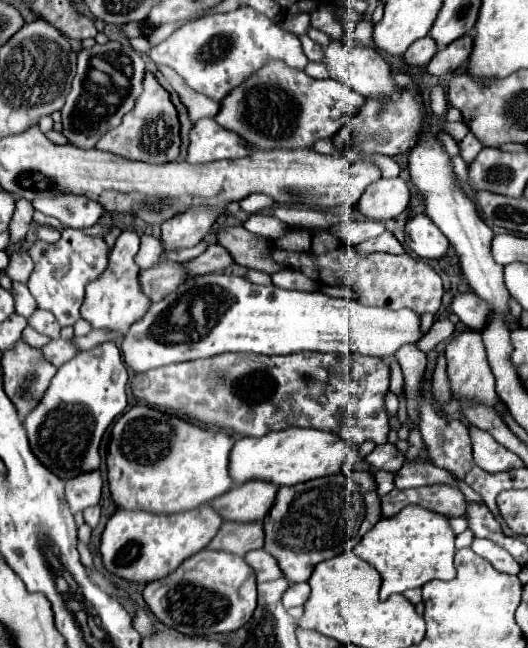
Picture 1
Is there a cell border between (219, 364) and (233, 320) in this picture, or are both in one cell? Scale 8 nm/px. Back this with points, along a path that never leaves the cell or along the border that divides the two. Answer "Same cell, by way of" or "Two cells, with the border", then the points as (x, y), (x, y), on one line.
Two cells, with the border (140, 373), (150, 371), (150, 369), (157, 369), (158, 367), (165, 367), (166, 365), (210, 358), (227, 352), (244, 352), (271, 356), (300, 353)

